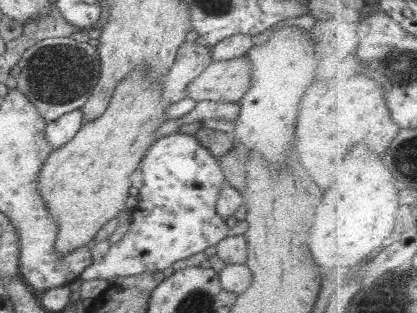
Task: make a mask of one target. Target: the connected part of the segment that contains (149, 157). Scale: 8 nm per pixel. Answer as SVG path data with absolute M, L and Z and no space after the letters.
M175 132L151 143L141 159L141 176L143 186L139 188L137 195L139 204L130 210L127 232L119 242L109 246L101 262L92 262L83 270L79 276L81 280L105 280L111 276L120 278L165 270L173 262L187 259L206 248L215 247L223 238L229 236L231 231L214 208L219 192L226 184L223 172L217 159L213 158L193 135Z

